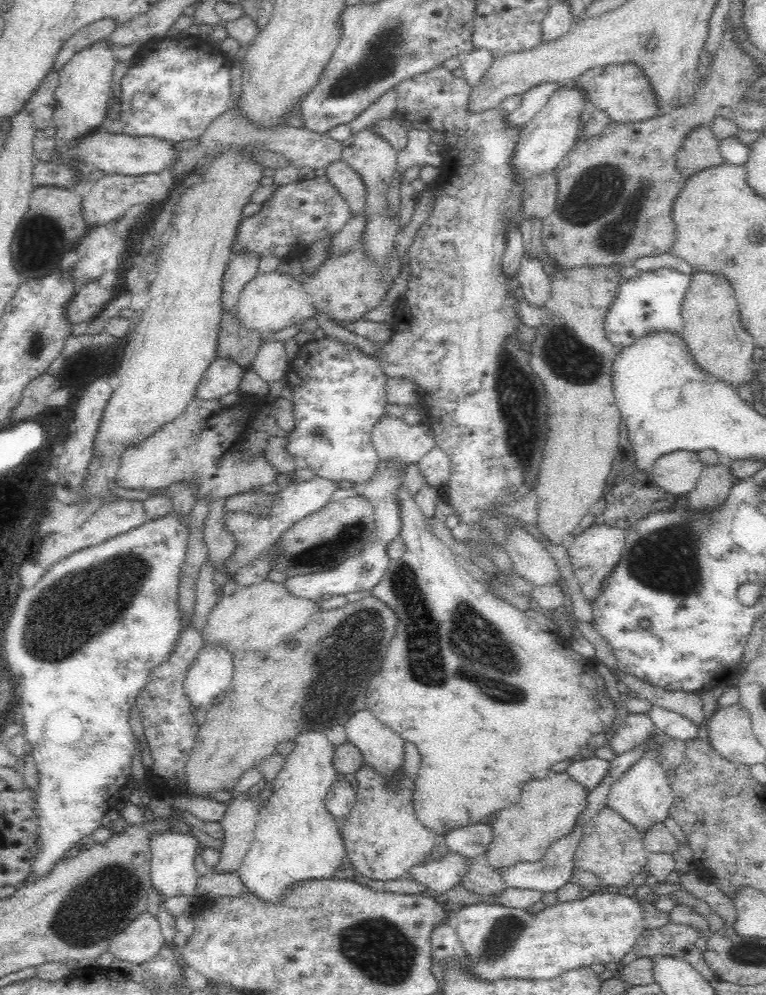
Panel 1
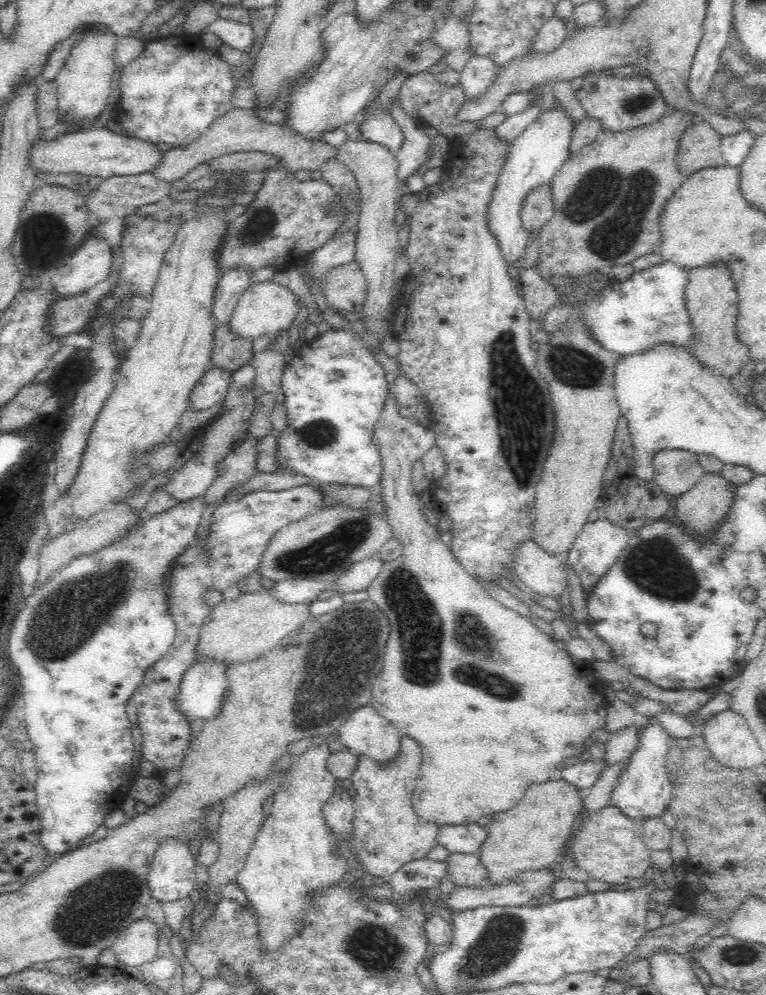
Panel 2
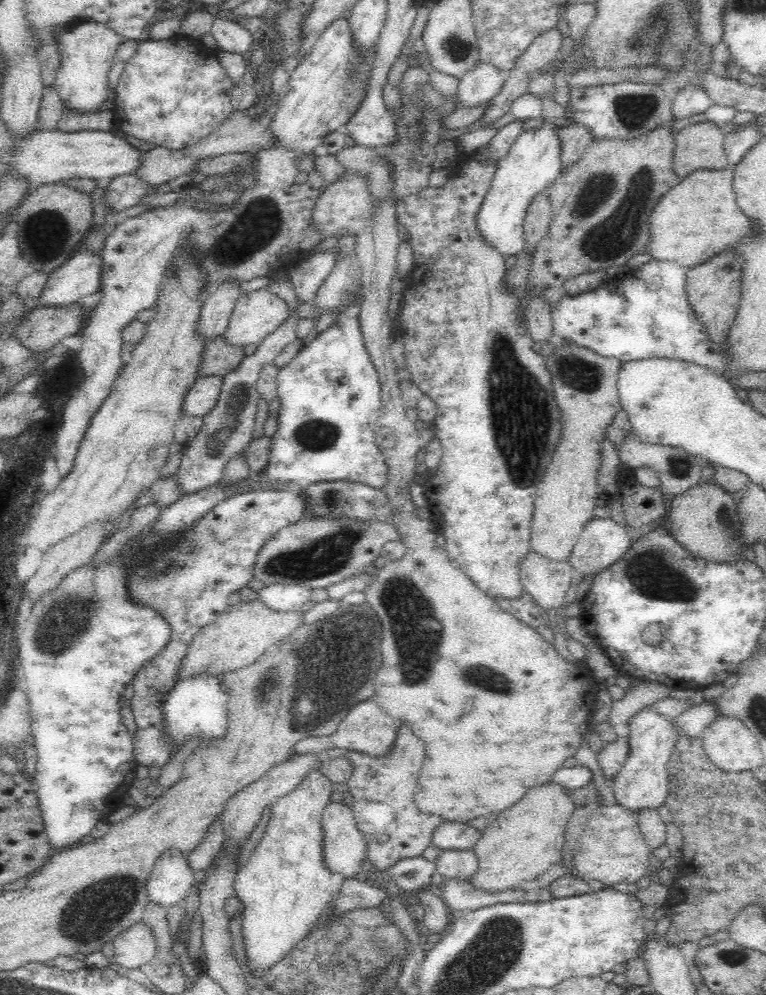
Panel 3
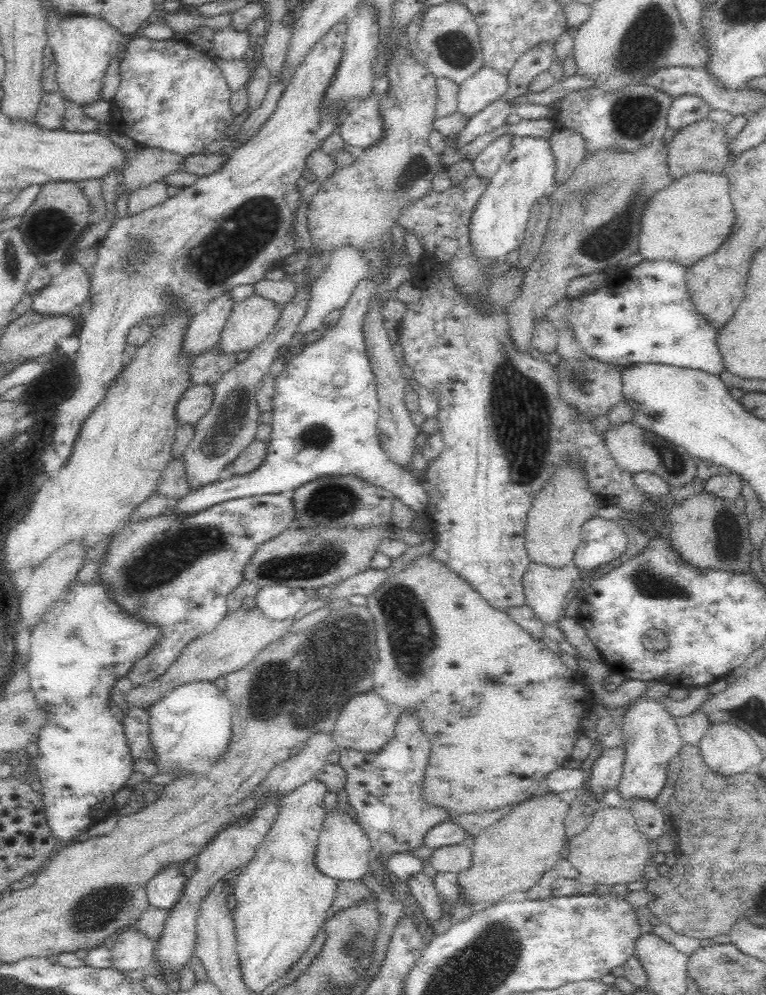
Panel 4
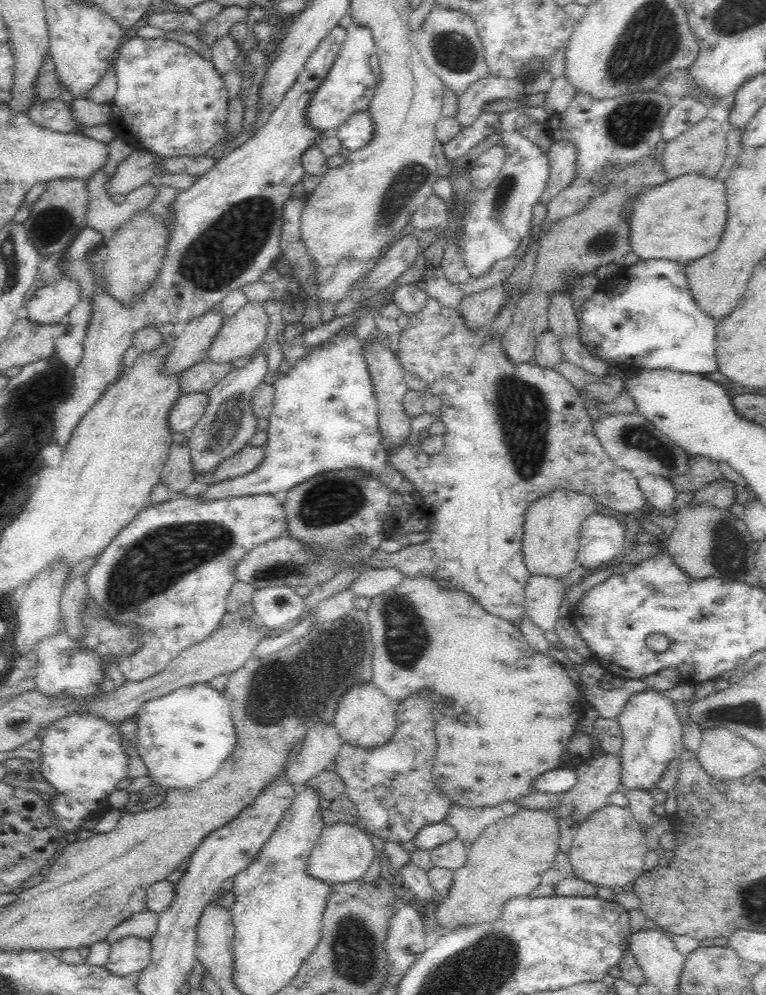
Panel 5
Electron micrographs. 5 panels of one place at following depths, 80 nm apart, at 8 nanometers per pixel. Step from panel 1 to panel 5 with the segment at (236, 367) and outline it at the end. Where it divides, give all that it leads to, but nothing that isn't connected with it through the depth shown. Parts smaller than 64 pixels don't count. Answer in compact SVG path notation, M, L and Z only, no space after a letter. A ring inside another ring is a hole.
M208 392L181 394L169 410L167 420L169 429L176 435L189 433L198 420L201 419L208 403Z

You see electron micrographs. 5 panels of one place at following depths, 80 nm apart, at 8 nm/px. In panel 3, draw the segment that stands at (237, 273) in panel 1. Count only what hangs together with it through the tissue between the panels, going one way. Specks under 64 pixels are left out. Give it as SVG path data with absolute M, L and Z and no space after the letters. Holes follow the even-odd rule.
M226 280L210 291L197 324L197 332L205 336L206 342L225 333L233 309L242 294L241 282L242 280Z

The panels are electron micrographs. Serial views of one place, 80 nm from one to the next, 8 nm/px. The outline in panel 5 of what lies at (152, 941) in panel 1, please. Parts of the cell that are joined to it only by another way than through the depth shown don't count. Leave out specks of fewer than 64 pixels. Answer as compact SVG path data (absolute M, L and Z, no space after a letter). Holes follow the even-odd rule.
M124 936L111 944L104 968L112 974L126 976L143 971L150 962L151 942L137 936Z

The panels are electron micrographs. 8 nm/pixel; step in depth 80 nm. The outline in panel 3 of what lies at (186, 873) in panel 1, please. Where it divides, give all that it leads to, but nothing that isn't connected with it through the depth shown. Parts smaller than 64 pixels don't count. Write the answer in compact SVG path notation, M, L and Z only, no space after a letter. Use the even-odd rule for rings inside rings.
M172 848L156 860L146 882L150 902L164 907L183 902L195 884L187 858L186 852Z

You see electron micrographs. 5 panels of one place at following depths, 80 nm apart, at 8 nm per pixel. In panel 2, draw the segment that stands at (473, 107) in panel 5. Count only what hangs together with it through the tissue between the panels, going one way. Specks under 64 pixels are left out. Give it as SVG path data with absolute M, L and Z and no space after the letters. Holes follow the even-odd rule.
M474 54L459 72L459 86L464 91L465 98L482 96L488 86L494 82L498 67L494 61L483 54Z

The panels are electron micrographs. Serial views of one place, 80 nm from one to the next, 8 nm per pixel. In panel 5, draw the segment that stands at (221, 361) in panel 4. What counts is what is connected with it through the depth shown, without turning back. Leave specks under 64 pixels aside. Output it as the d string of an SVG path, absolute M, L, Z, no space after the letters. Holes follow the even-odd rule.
M209 359L186 368L179 376L181 394L188 392L209 392L233 368L232 362L218 364Z

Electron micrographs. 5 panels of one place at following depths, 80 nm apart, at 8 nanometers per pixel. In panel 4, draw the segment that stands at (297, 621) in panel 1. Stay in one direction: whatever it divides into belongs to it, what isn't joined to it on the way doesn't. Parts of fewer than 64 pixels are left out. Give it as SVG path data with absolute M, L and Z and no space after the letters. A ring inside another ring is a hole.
M256 607L253 609L240 608L240 610L228 612L212 632L202 634L198 636L198 639L186 645L180 657L170 664L170 668L160 678L148 684L142 684L142 686L134 685L133 688L130 688L130 692L124 693L128 709L149 707L182 684L202 680L214 682L220 676L240 671L246 664L252 662L264 648L278 642L282 636L286 636L286 631L294 622L294 617L286 618L286 620L270 620Z

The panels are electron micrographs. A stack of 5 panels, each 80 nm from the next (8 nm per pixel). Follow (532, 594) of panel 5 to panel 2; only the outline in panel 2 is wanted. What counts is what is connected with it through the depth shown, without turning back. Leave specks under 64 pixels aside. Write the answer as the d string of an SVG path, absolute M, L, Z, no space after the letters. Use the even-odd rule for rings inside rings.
M531 538L512 552L512 571L539 596L560 598L566 591L566 571L559 556L552 556Z

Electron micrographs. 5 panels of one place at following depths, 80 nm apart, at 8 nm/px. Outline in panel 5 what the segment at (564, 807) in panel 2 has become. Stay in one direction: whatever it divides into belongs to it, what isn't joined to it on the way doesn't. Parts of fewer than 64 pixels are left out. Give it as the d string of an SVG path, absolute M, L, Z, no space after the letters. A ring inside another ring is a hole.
M560 806L534 808L534 810L521 807L509 818L502 818L484 827L478 838L468 846L466 862L452 872L453 879L448 894L439 898L434 906L438 925L454 930L459 927L490 923L496 921L496 918L502 914L502 908L508 900L528 896L534 888L541 884L544 872L553 867L559 849L559 818Z

